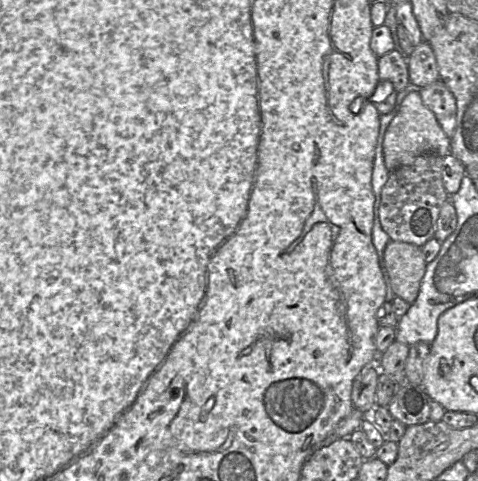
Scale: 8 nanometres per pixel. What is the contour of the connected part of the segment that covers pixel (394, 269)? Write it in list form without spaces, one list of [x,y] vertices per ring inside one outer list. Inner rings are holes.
[[[390,240],[384,250],[384,261],[395,296],[412,304],[418,296],[427,265],[421,248]]]

